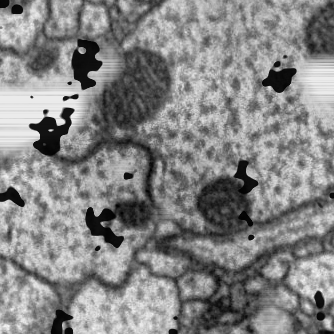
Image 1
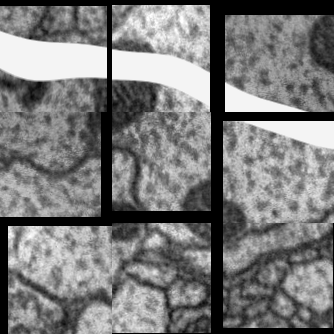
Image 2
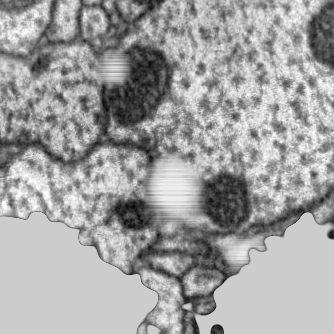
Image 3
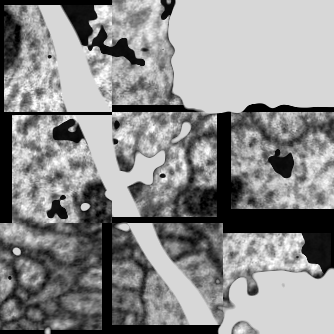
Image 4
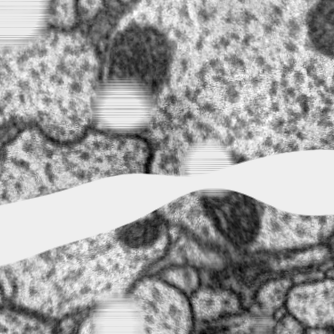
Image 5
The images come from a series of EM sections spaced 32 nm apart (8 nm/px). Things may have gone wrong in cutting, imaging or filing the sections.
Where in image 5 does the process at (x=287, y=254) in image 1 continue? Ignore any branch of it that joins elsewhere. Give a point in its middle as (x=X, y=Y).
(x=272, y=296)

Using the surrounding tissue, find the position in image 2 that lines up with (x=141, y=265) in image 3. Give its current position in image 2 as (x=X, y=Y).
(x=128, y=276)

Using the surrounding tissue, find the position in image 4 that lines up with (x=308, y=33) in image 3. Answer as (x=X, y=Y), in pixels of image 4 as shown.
(x=22, y=40)

